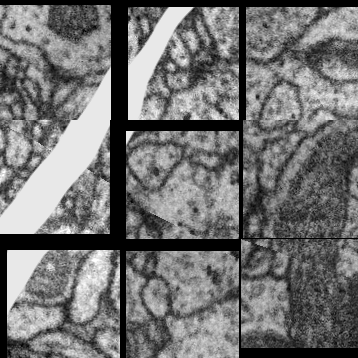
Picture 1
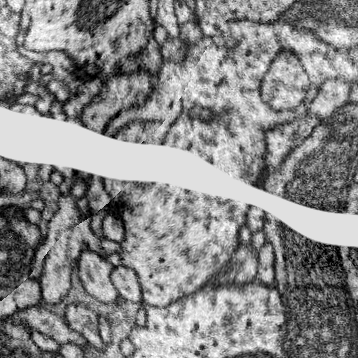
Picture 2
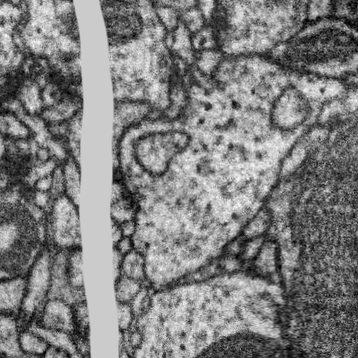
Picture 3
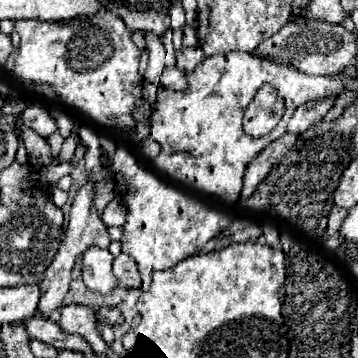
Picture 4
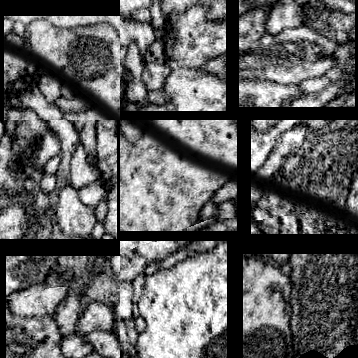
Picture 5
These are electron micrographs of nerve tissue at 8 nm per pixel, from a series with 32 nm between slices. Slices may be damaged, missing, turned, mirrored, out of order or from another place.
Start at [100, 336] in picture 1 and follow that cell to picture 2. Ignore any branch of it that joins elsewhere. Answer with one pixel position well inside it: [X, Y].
[81, 318]

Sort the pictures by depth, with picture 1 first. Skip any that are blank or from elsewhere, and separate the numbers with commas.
1, 2, 4, 3, 5

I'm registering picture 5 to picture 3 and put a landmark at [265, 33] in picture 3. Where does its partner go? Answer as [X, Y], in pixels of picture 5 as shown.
[210, 45]

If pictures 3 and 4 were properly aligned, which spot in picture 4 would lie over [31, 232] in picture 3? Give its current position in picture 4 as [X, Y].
[49, 233]

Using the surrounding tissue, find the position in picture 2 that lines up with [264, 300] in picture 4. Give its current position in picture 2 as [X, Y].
[264, 338]

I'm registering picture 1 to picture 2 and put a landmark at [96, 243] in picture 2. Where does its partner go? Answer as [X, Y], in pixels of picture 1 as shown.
[130, 257]

